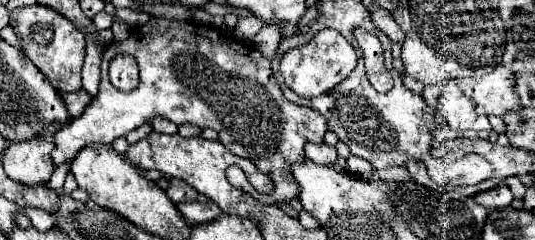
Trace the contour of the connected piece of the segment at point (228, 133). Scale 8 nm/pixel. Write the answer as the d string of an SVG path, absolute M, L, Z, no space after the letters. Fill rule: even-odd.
M151 16L151 20L135 28L125 42L113 42L107 46L101 60L99 96L85 108L81 116L71 118L67 126L55 132L53 162L55 166L63 164L65 160L71 160L73 156L77 156L77 152L89 144L113 144L115 138L139 128L153 116L167 118L177 126L193 124L199 128L213 128L219 134L219 142L227 150L231 150L231 154L249 158L263 174L267 174L273 180L271 194L261 194L257 190L251 190L251 196L263 204L277 204L279 200L289 202L299 196L299 184L295 182L289 166L295 162L303 162L305 160L303 146L307 142L321 144L327 132L327 120L319 112L291 104L283 96L277 80L271 74L271 62L263 58L253 44L243 44L241 40L225 38L215 28L207 28L203 24L177 22L177 20ZM115 54L131 54L139 64L139 86L133 92L119 92L109 82L109 62Z

